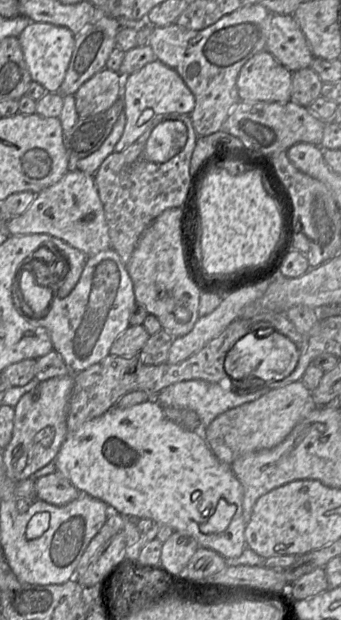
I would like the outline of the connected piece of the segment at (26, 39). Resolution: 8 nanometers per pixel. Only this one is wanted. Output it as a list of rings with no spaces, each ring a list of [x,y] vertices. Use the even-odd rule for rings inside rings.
[[[31,21],[17,38],[32,81],[39,83],[47,92],[59,92],[74,50],[75,35],[65,27],[55,26],[50,23]]]

